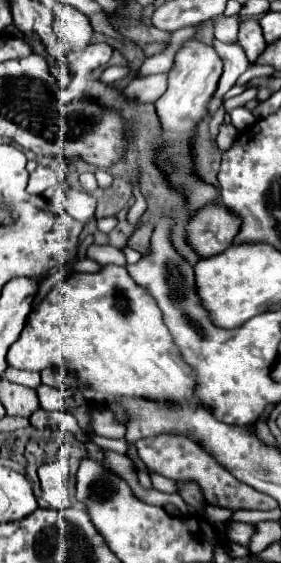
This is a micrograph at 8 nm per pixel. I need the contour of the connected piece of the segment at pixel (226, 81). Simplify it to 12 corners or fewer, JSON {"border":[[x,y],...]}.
{"border":[[214,40],[214,50],[224,62],[218,88],[208,102],[214,114],[222,96],[246,72],[248,60],[240,46]]}

